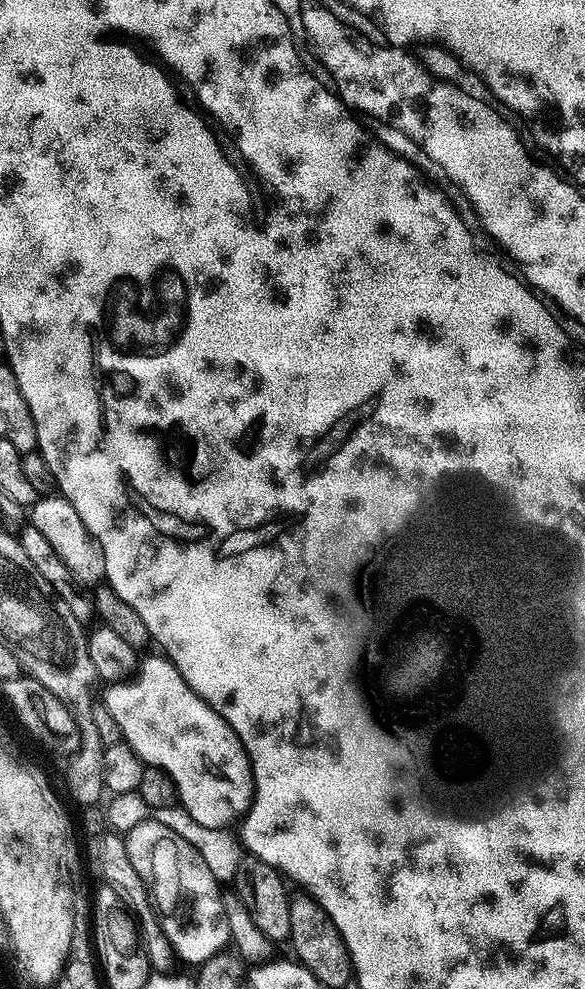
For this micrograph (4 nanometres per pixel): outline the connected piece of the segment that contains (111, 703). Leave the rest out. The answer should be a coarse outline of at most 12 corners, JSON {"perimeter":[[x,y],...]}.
{"perimeter":[[163,654],[102,704],[198,826],[252,804],[234,730]]}

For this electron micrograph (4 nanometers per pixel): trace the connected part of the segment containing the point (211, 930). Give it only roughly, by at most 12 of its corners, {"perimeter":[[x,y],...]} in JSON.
{"perimeter":[[154,818],[124,841],[175,959],[230,944],[221,881]]}

